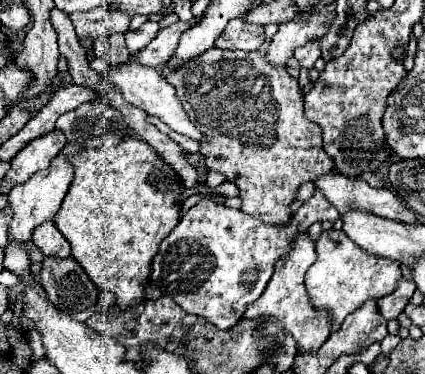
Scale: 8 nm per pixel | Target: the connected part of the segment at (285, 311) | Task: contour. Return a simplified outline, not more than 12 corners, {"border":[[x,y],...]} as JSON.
{"border":[[299,232],[265,292],[243,314],[259,332],[317,350],[331,316],[313,308],[303,284],[317,258]]}

